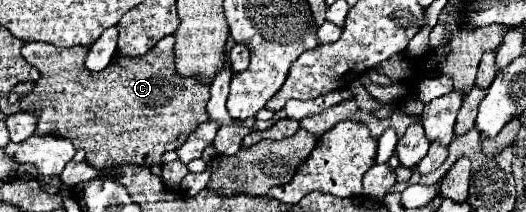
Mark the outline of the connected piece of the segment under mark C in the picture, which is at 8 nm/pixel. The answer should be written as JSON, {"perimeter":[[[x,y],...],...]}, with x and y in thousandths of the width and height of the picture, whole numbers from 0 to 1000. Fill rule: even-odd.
{"perimeter":[[[331,175],[304,184],[278,259],[270,269],[236,269],[217,259],[209,316],[190,344],[163,325],[162,274],[171,217],[141,217],[114,231],[95,203],[49,203],[42,222],[42,269],[76,335],[76,373],[57,448],[49,448],[38,495],[46,524],[72,533],[72,618],[68,637],[106,637],[125,646],[141,675],[144,703],[163,712],[163,769],[183,797],[232,788],[232,778],[308,778],[316,712],[338,703],[361,627],[388,571],[395,571],[392,486],[399,467],[399,401],[384,392],[373,363],[342,363],[331,316]]]}

